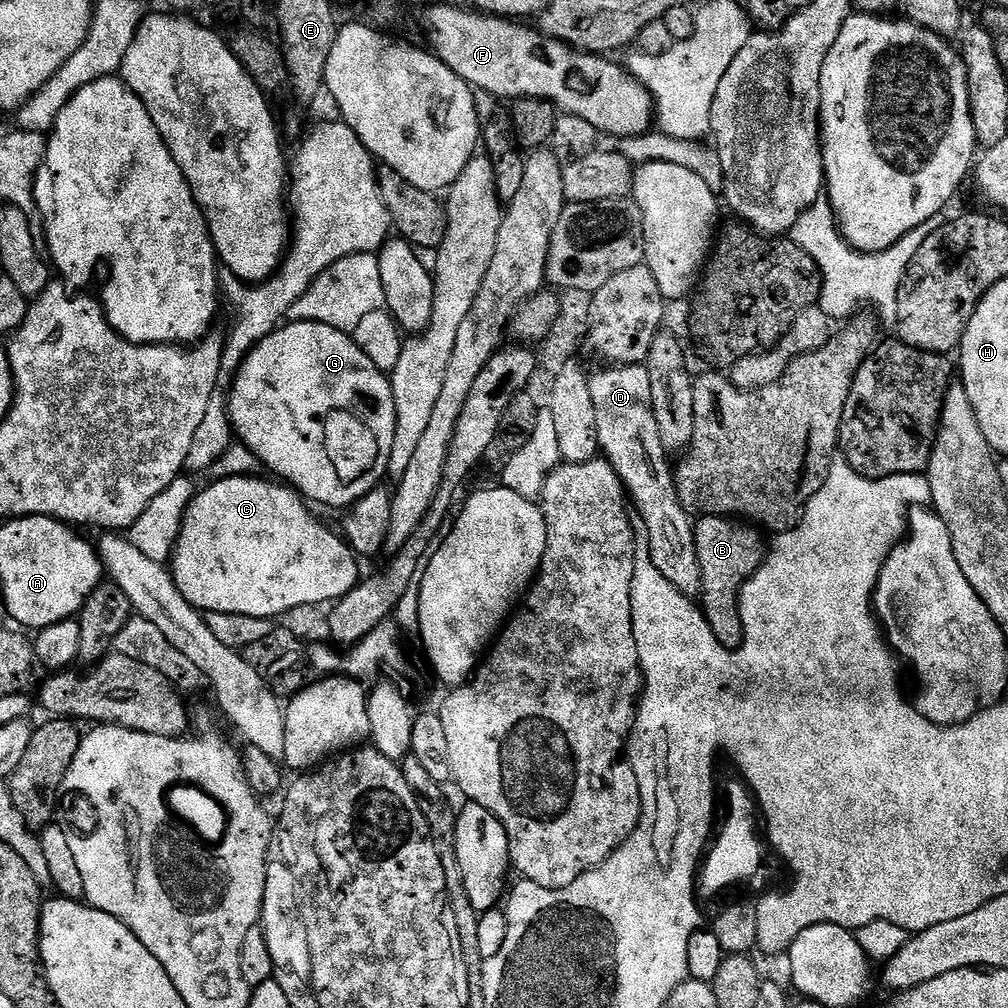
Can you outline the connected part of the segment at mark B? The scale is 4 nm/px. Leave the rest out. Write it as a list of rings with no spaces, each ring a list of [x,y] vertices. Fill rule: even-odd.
[[[701,516],[695,521],[696,545],[698,546],[698,566],[702,566],[702,611],[708,625],[714,630],[718,642],[724,648],[740,650],[745,647],[744,613],[740,606],[740,591],[749,578],[758,571],[766,555],[766,540],[759,536],[761,533],[755,527],[727,516]]]

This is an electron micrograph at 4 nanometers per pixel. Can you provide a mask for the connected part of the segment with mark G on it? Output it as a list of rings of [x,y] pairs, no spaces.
[[[298,320],[285,323],[266,338],[262,338],[262,342],[258,342],[258,346],[254,346],[254,350],[242,362],[232,381],[228,398],[228,417],[232,420],[232,430],[238,437],[239,443],[246,445],[257,456],[261,465],[273,472],[271,473],[273,477],[287,482],[304,497],[305,501],[313,505],[325,504],[328,508],[347,510],[366,494],[373,492],[383,481],[380,479],[388,476],[390,450],[394,446],[396,425],[396,403],[392,393],[392,381],[382,370],[378,370],[378,366],[374,366],[374,362],[370,362],[370,358],[366,358],[366,354],[362,354],[362,350],[349,333],[334,330],[334,326]]]

